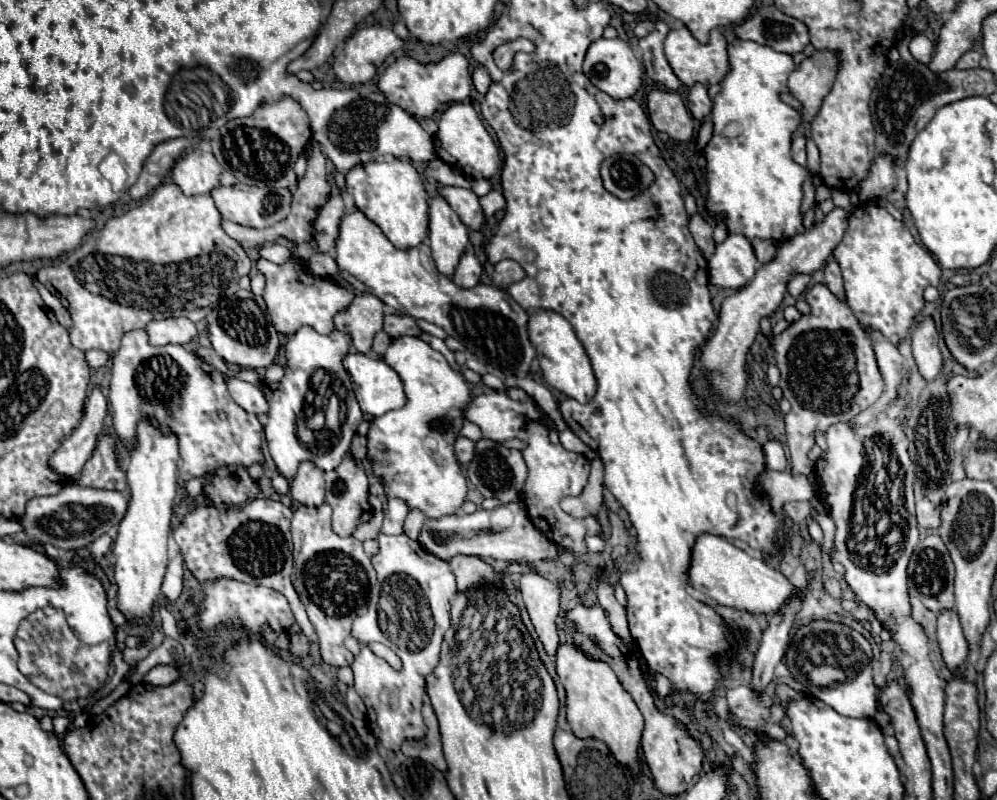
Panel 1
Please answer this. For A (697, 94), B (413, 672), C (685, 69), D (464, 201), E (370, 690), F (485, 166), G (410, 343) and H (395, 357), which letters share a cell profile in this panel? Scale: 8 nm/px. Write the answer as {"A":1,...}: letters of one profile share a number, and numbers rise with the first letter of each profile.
{"A":1,"B":2,"C":3,"D":4,"E":2,"F":5,"G":6,"H":6}

